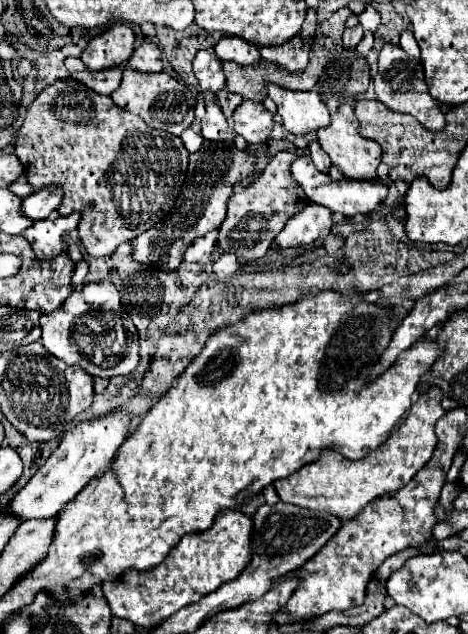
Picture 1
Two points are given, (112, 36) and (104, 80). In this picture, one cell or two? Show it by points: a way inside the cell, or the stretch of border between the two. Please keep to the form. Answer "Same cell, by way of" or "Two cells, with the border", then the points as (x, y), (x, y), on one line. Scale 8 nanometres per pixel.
Two cells, with the border (86, 68), (94, 72), (99, 72), (116, 66), (123, 66)

